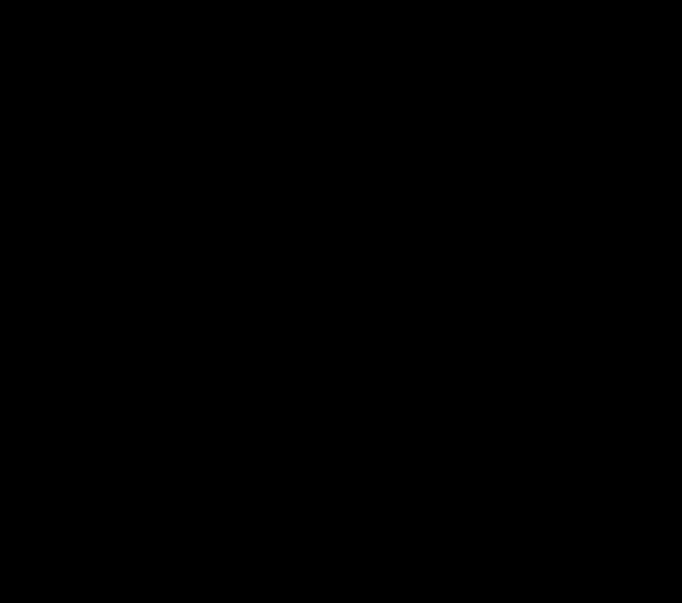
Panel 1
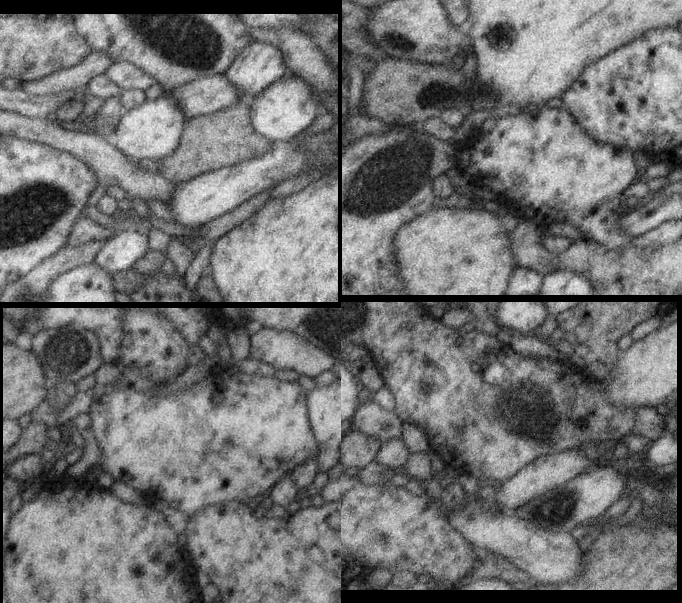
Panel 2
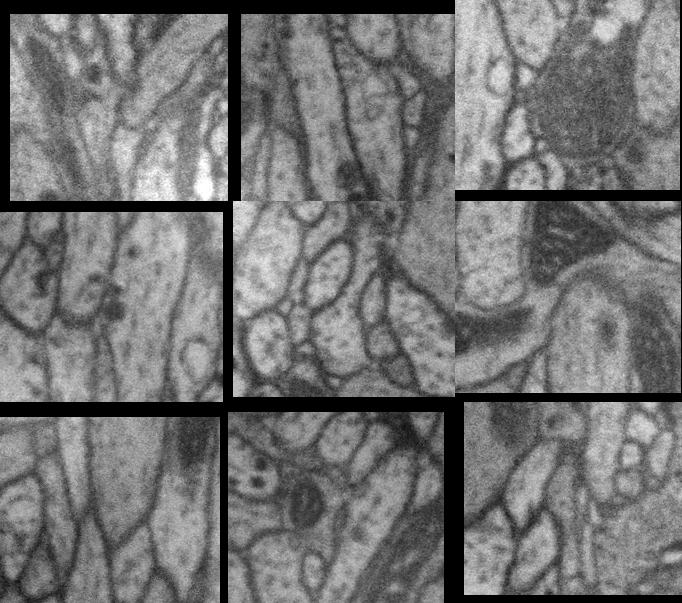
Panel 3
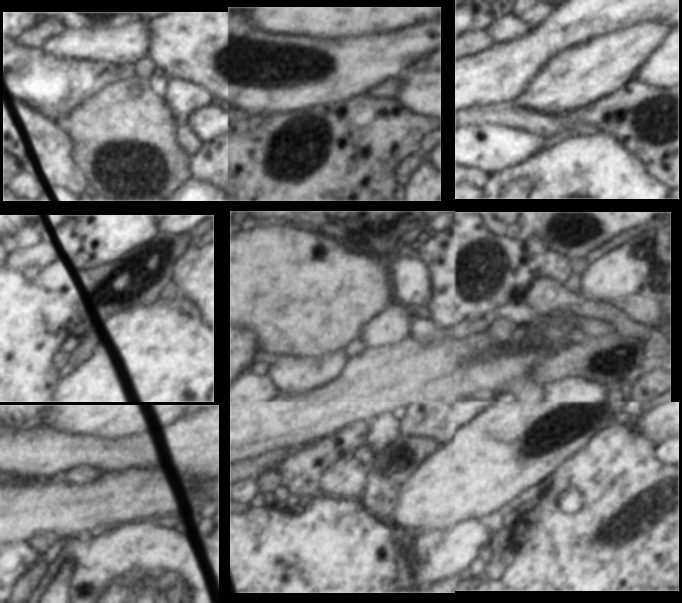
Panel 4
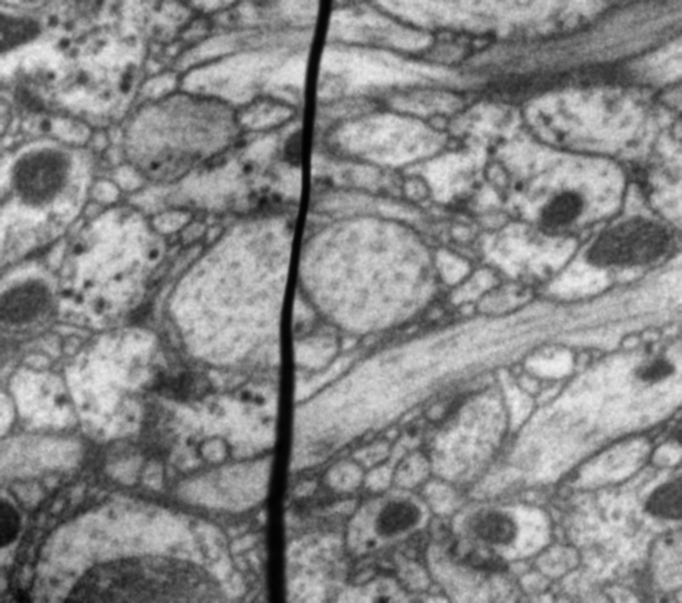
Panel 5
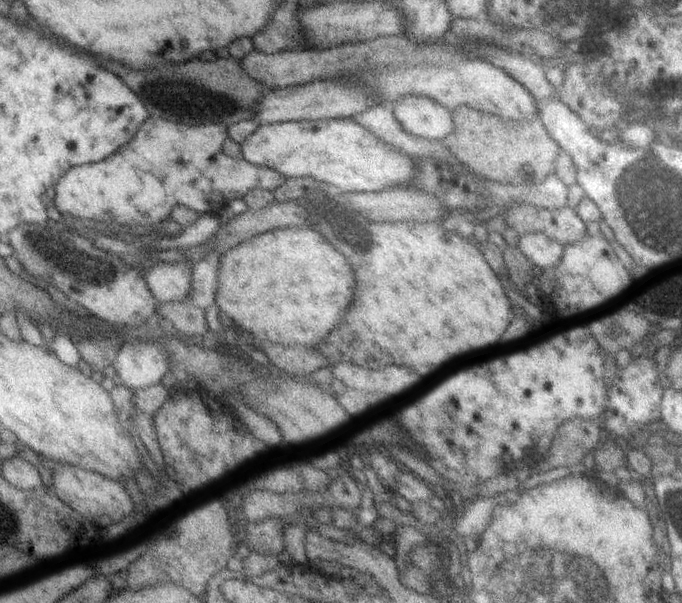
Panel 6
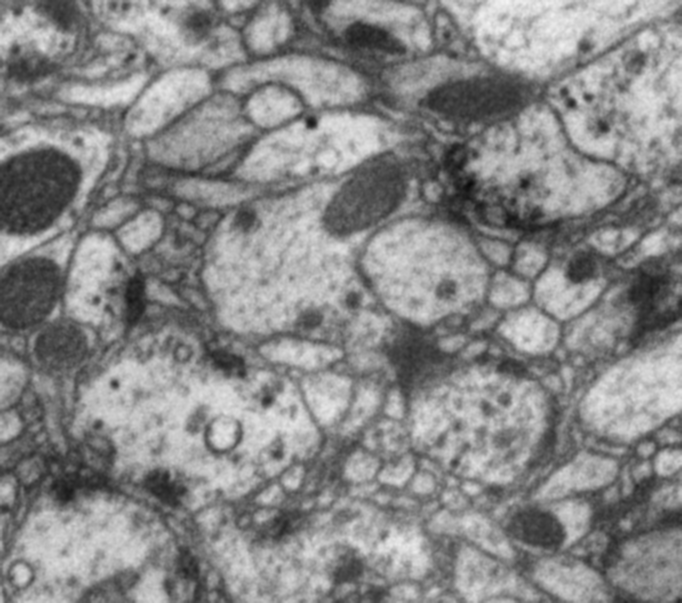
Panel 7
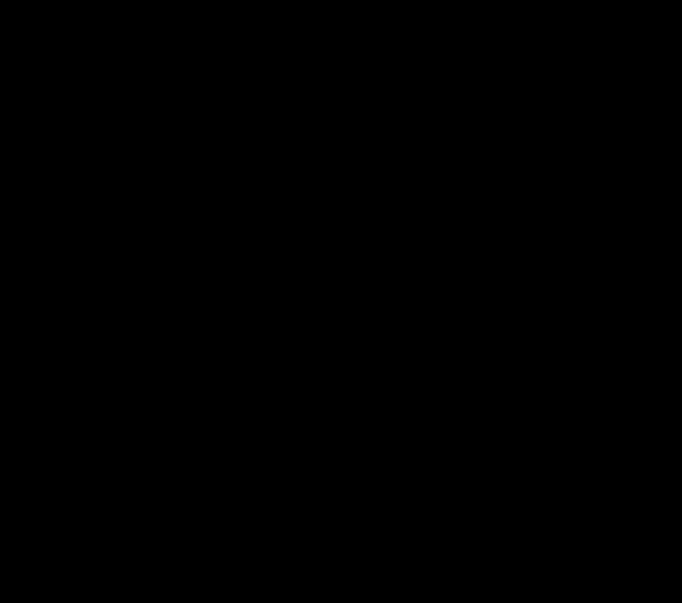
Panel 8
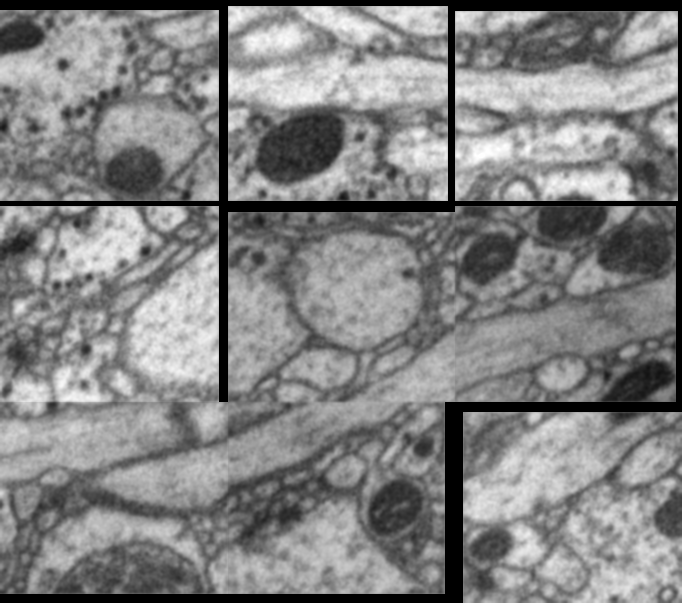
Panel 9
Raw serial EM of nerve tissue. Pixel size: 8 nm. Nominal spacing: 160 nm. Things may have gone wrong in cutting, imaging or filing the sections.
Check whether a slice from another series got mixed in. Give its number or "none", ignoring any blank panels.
3

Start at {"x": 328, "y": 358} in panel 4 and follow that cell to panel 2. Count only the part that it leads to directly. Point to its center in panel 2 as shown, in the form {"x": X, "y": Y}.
{"x": 284, "y": 351}

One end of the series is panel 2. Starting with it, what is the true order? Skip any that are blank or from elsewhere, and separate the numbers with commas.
2, 7, 6, 5, 9, 4

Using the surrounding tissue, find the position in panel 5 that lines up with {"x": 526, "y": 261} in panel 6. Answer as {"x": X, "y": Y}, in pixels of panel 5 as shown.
{"x": 173, "y": 240}

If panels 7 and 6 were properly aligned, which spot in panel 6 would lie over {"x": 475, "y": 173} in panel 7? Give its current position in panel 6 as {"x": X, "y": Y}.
{"x": 209, "y": 179}

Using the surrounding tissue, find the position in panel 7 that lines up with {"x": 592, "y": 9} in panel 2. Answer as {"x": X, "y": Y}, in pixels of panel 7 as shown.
{"x": 591, "y": 16}

